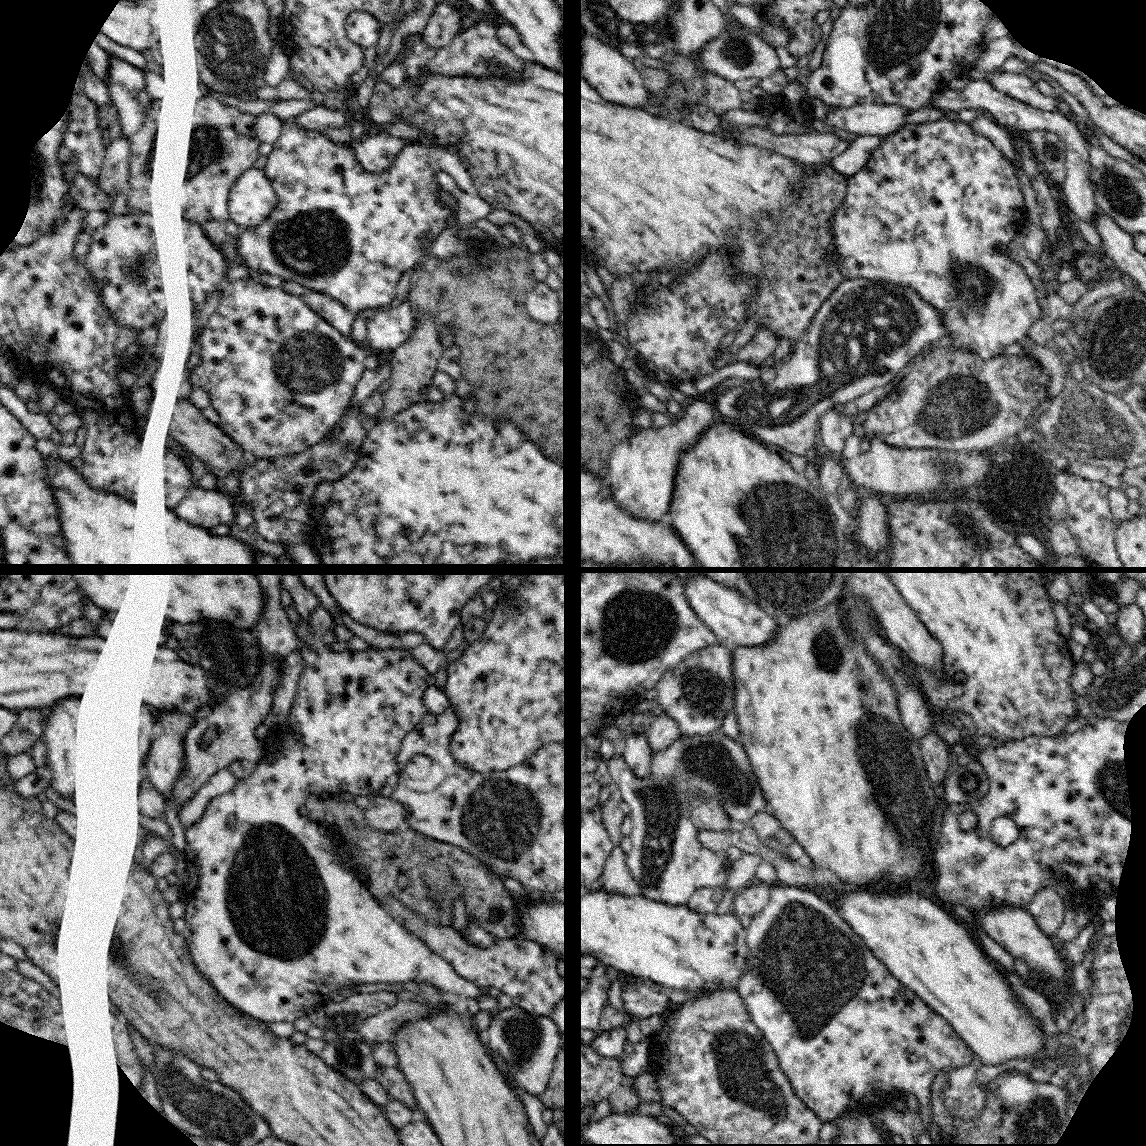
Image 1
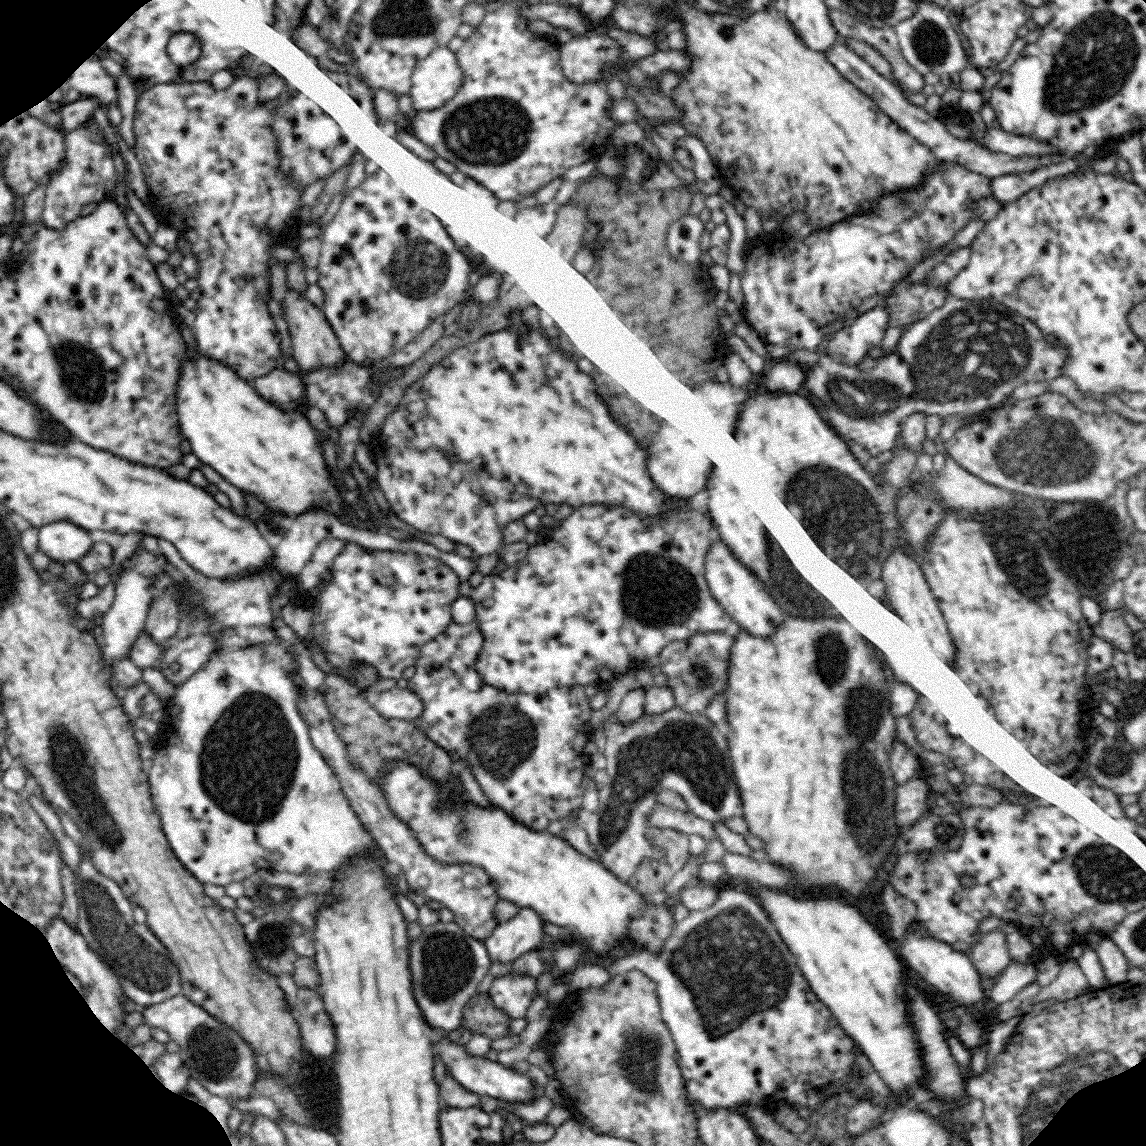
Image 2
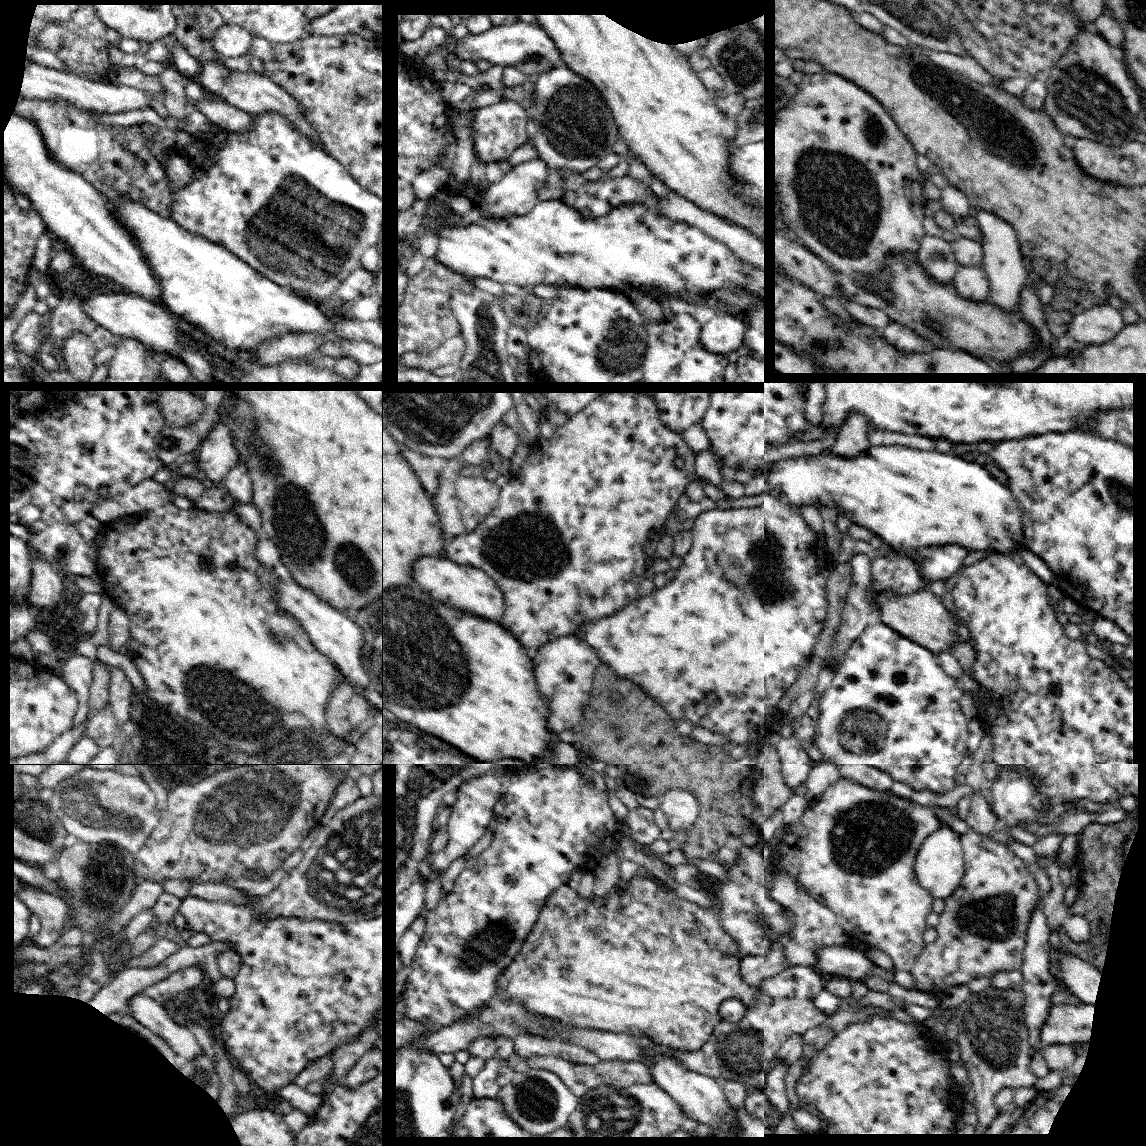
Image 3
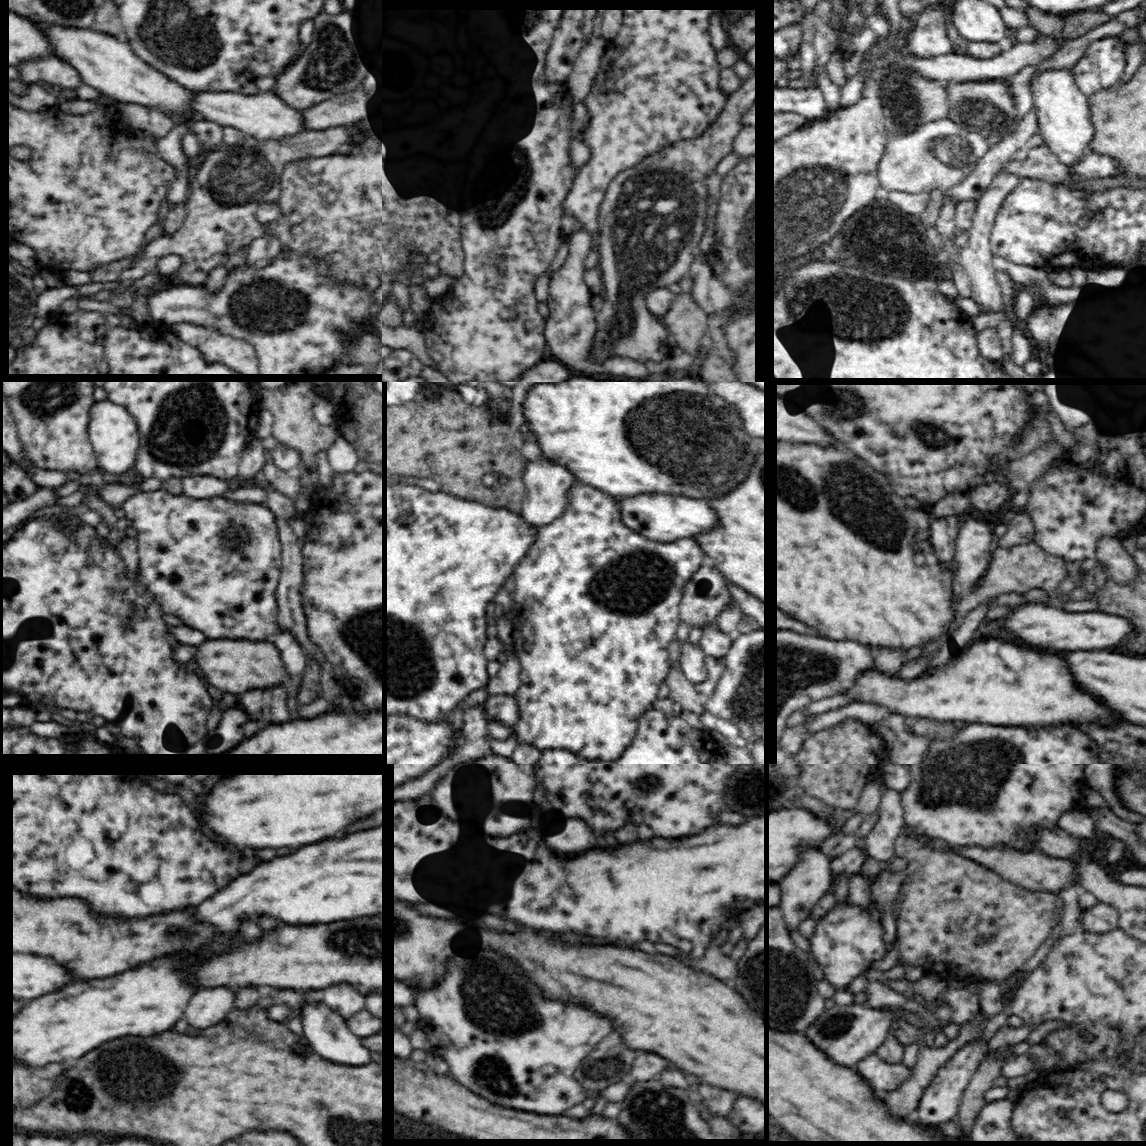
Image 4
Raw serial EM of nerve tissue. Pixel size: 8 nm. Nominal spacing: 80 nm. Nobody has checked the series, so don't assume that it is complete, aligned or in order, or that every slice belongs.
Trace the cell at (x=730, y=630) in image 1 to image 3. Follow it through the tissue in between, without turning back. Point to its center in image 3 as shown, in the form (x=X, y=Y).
(x=466, y=587)

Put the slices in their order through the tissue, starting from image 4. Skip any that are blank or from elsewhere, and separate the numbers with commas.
4, 3, 2, 1

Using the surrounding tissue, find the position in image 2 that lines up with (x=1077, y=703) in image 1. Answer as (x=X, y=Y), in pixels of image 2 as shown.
(x=1082, y=764)

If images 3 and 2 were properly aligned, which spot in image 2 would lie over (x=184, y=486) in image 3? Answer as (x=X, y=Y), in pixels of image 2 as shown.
(x=953, y=788)

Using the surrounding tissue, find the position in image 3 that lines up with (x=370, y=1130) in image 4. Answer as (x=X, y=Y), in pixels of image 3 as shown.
(x=1000, y=150)

